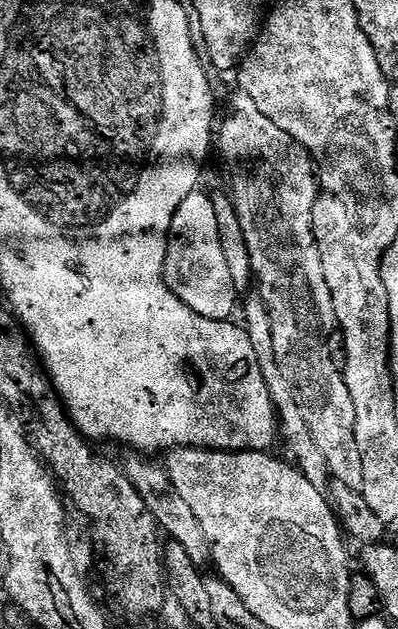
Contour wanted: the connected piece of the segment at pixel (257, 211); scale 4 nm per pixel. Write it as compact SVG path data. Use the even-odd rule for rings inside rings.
M236 90L231 99L231 111L222 116L217 127L217 155L227 166L231 178L229 194L241 220L245 233L245 245L249 245L249 261L253 261L254 282L257 294L267 303L269 321L273 325L273 353L277 357L277 369L281 369L289 384L297 405L301 405L301 417L305 417L313 433L313 441L321 448L331 470L334 482L345 485L350 491L363 490L365 469L361 469L361 449L357 449L355 426L357 409L353 409L353 397L349 397L349 385L345 385L340 367L333 365L329 357L327 338L337 330L333 293L329 293L329 281L325 281L325 269L321 269L321 253L313 233L313 209L319 196L317 164L285 129L273 125L249 93Z

